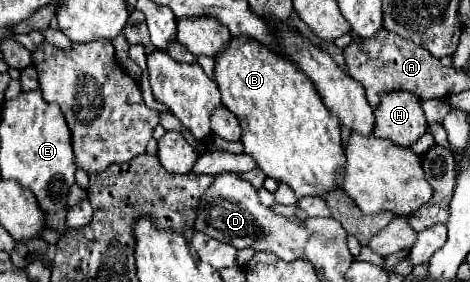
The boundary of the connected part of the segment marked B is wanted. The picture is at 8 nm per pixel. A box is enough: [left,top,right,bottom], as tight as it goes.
[213,35,345,199]

